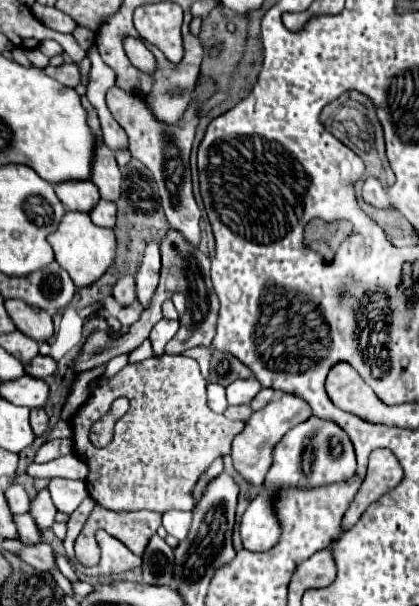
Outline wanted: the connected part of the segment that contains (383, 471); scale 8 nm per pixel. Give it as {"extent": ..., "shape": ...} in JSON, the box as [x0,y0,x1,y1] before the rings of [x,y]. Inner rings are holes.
{"extent":[344,451,402,529],"shape":[[[374,451],[370,455],[366,479],[344,515],[344,527],[346,529],[352,527],[366,511],[366,507],[384,493],[388,493],[400,481],[400,477],[402,477],[402,467],[394,459],[394,455],[390,451]]]}

